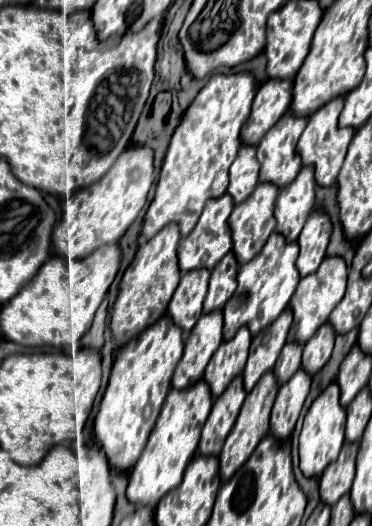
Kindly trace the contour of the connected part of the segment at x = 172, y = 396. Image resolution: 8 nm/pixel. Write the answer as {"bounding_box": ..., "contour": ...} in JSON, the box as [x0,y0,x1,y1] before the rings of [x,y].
{"bounding_box":[127,380,213,508],"contour":[[[199,380],[193,386],[183,388],[183,390],[175,390],[175,388],[169,390],[163,402],[161,414],[157,418],[157,424],[147,440],[147,446],[143,454],[139,456],[137,464],[129,470],[129,486],[127,486],[129,502],[149,504],[151,508],[155,508],[161,496],[165,496],[171,488],[179,486],[185,466],[197,452],[197,442],[201,436],[203,420],[207,420],[211,406],[213,406],[213,396],[205,380]]]}

